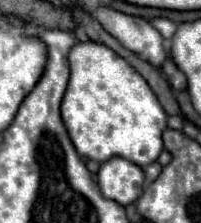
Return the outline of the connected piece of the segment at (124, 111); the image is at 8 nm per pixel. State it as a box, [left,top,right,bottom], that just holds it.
[61,41,167,167]

